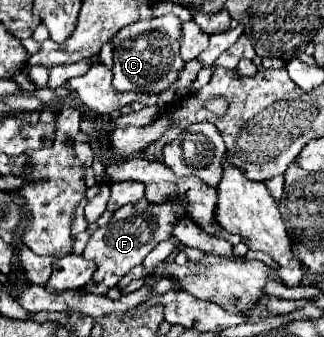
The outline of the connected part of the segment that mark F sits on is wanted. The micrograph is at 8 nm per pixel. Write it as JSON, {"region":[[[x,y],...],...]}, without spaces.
{"region":[[[139,199],[135,205],[125,205],[117,209],[111,221],[105,227],[99,227],[87,241],[83,255],[87,259],[97,261],[97,271],[93,279],[85,285],[91,293],[105,293],[107,289],[115,287],[129,269],[143,263],[143,259],[153,251],[153,247],[169,237],[173,237],[173,223],[179,223],[185,215],[185,199],[171,199],[169,203],[149,203],[147,199]]]}

